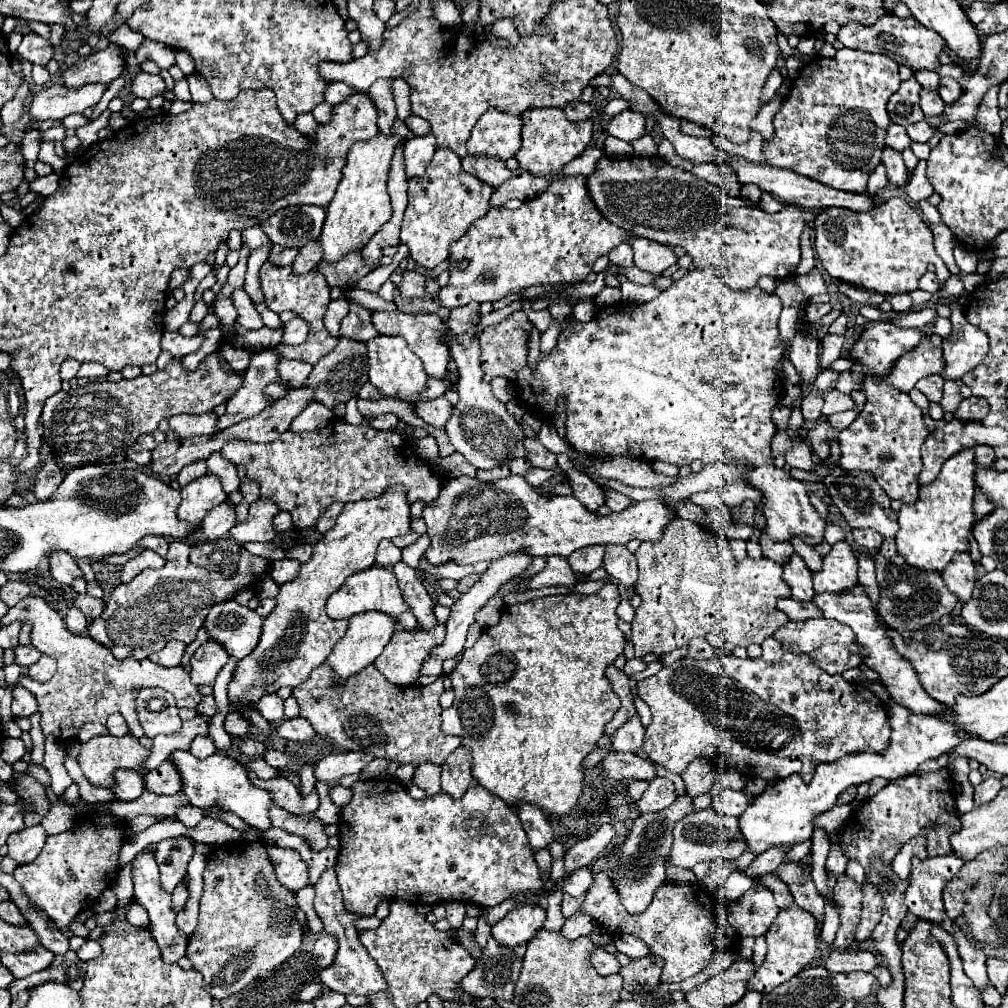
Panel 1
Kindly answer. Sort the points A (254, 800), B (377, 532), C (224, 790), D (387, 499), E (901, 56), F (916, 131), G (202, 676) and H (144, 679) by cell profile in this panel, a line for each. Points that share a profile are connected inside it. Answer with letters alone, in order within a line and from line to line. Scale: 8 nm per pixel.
A C
B D
E
F
G
H

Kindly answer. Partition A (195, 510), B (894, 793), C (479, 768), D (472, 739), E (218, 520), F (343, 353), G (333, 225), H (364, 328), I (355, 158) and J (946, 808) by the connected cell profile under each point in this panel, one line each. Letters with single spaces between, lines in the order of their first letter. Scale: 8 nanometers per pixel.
A
B J
C D
E
F
G I
H

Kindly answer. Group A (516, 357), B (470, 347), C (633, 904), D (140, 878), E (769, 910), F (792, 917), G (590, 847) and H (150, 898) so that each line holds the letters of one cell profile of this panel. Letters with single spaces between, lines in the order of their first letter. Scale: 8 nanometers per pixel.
A
B
C
D H
E
F
G

